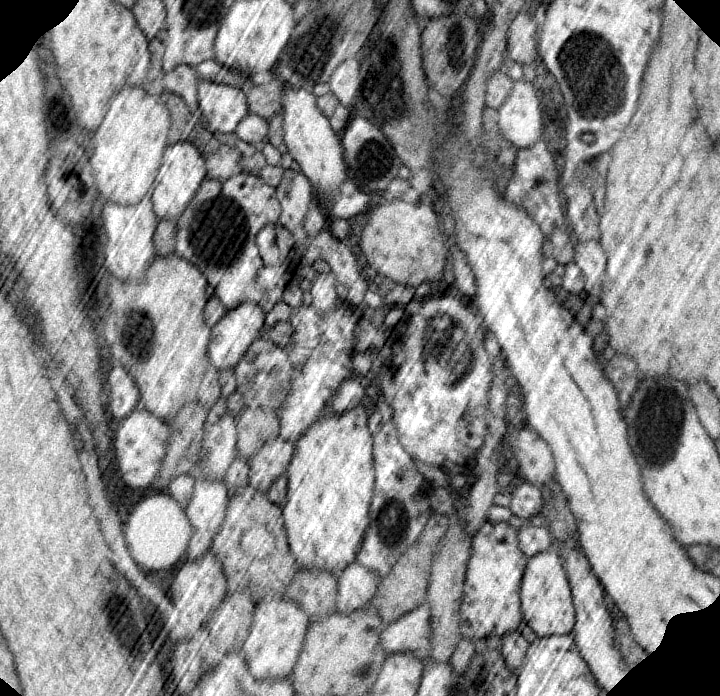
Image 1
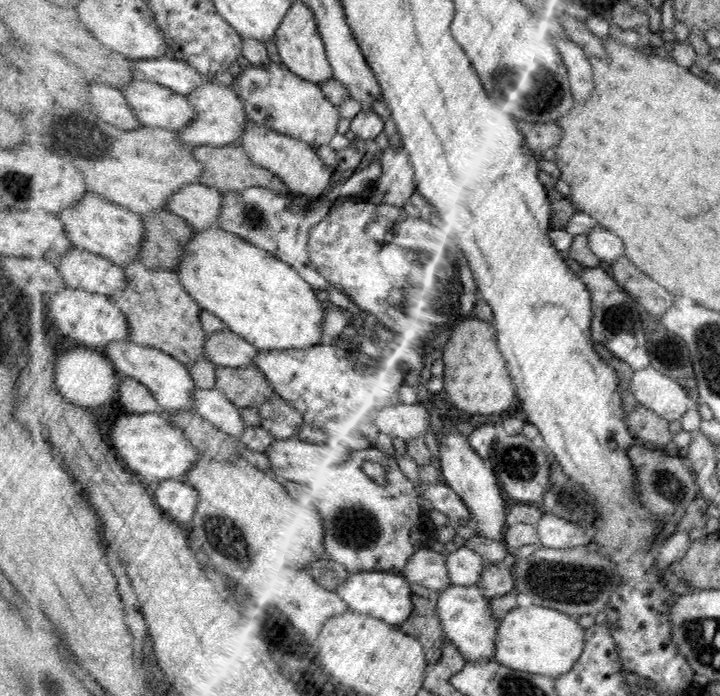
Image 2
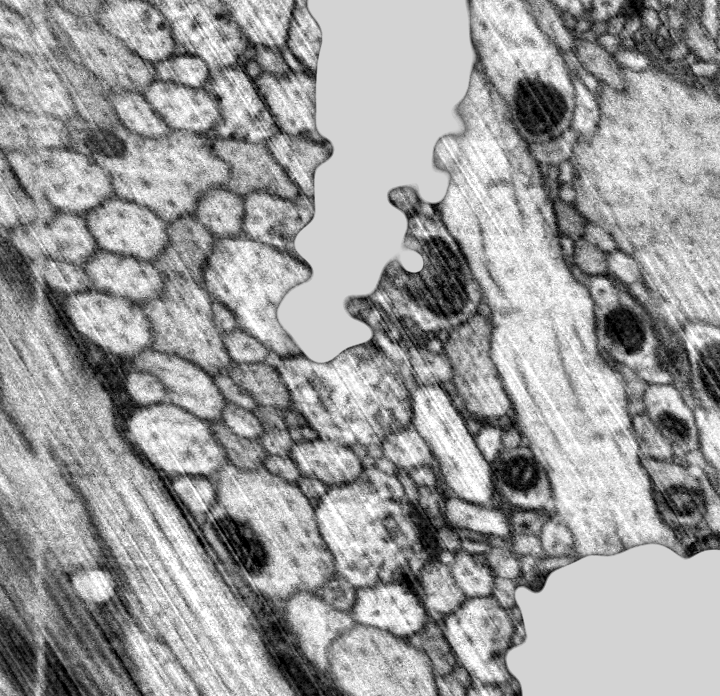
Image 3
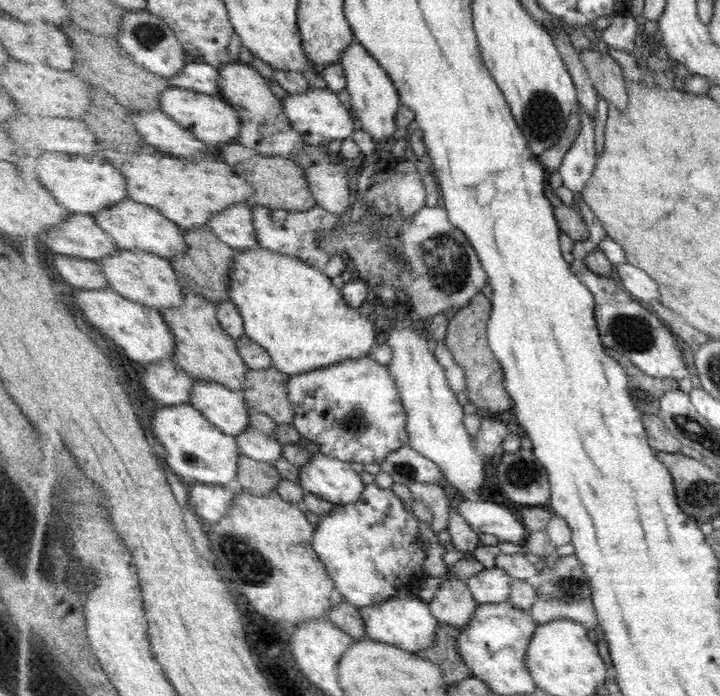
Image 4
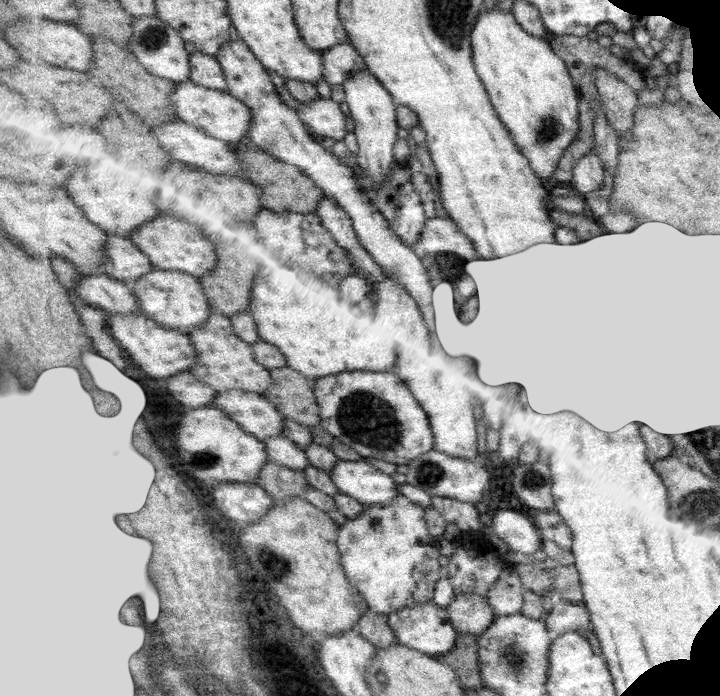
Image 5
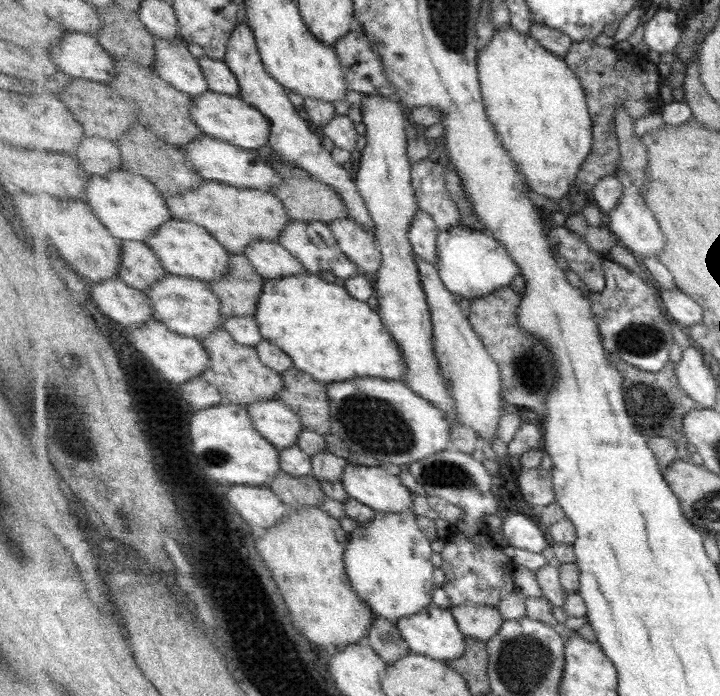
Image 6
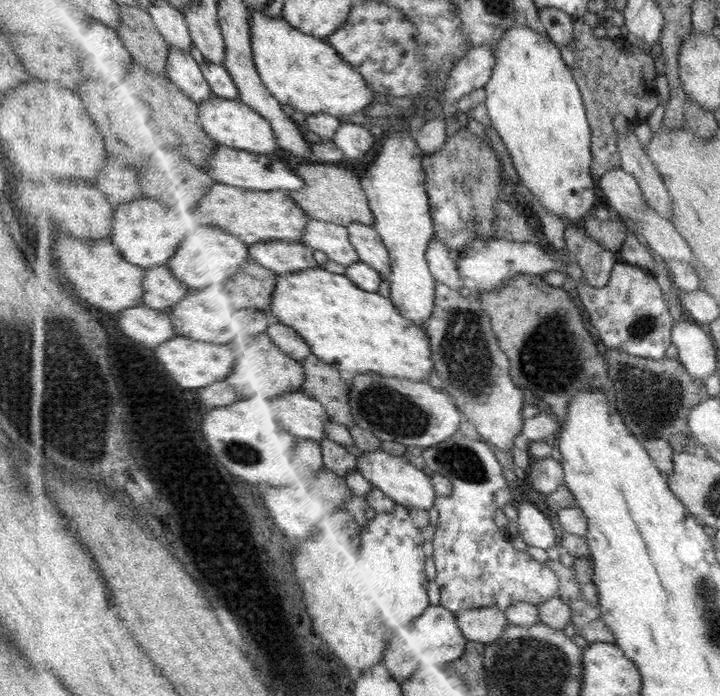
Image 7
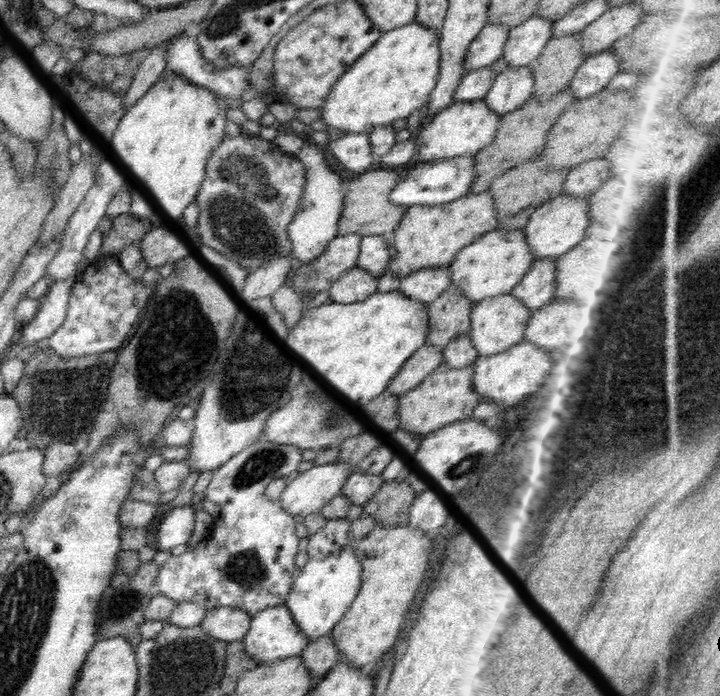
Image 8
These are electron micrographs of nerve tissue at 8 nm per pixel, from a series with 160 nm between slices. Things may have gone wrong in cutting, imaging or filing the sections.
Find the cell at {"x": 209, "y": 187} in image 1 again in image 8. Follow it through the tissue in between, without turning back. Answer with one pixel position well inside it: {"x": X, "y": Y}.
{"x": 319, "y": 595}

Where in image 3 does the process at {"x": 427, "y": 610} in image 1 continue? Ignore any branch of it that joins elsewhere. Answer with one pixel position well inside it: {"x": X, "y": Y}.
{"x": 245, "y": 116}

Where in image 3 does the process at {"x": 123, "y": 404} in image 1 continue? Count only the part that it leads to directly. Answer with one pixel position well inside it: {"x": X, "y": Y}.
{"x": 198, "y": 493}

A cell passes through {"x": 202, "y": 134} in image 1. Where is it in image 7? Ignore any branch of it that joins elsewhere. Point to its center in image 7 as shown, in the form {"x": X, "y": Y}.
{"x": 472, "y": 666}

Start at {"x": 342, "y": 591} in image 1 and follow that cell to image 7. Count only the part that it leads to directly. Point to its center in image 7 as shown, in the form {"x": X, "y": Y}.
{"x": 284, "y": 257}

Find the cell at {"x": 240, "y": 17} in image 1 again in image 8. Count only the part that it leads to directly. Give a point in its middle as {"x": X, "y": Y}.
{"x": 106, "y": 682}

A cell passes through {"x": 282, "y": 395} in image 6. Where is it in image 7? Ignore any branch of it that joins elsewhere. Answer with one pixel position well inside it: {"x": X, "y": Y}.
{"x": 323, "y": 381}

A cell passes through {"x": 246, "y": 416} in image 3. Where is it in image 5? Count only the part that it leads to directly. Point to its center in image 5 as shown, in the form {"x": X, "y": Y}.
{"x": 282, "y": 450}

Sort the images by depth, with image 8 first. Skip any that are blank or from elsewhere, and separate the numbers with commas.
8, 7, 6, 5, 4, 3, 2, 1

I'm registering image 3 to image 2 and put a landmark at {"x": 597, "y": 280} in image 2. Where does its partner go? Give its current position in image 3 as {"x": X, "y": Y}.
{"x": 594, "y": 287}

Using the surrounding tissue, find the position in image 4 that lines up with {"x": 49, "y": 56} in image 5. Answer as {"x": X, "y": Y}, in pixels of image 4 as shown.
{"x": 50, "y": 62}

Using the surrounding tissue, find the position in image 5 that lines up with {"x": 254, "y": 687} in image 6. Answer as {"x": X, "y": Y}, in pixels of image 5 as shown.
{"x": 259, "y": 690}

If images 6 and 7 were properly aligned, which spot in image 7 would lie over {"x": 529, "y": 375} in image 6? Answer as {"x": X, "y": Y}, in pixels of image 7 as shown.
{"x": 531, "y": 365}

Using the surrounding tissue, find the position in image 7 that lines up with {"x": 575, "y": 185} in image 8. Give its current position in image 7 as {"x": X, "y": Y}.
{"x": 144, "y": 202}

